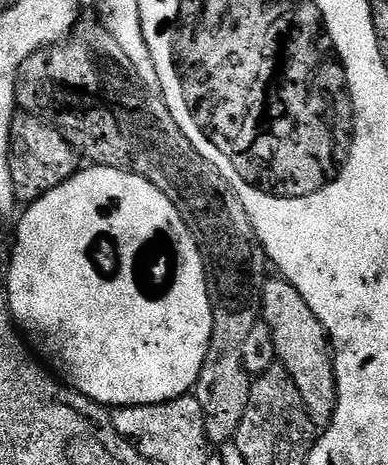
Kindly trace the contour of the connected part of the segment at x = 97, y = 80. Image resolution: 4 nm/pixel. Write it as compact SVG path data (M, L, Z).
M81 20L64 42L45 46L23 60L17 76L16 105L24 113L43 118L64 132L65 139L82 159L90 158L90 163L138 174L155 184L155 188L159 188L159 192L163 192L163 196L175 204L175 208L189 223L197 245L205 253L205 265L211 279L209 297L213 300L213 338L209 341L207 356L199 372L195 396L203 408L210 443L232 443L239 432L239 423L243 421L243 412L247 412L247 400L253 387L251 376L245 371L243 344L263 314L261 294L265 291L267 281L265 249L261 247L261 241L251 224L251 216L247 216L247 208L243 208L231 184L223 180L211 160L203 160L203 156L195 152L191 140L187 140L187 136L183 136L175 124L164 98L157 96L153 99L149 94L152 94L150 87L139 76L135 64L131 64L127 52L119 48L119 40L115 40L115 36L111 36L111 32L100 21Z

